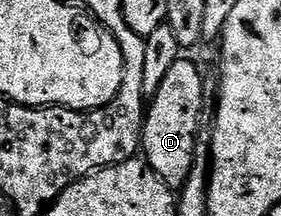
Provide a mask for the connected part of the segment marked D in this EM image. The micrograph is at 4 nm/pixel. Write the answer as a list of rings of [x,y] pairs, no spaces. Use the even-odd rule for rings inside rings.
[[[181,57],[166,73],[158,93],[150,96],[144,117],[144,134],[142,136],[142,155],[148,166],[158,173],[158,177],[167,187],[183,187],[186,177],[192,172],[192,162],[196,156],[198,136],[202,130],[200,114],[204,111],[205,76],[188,60]]]

